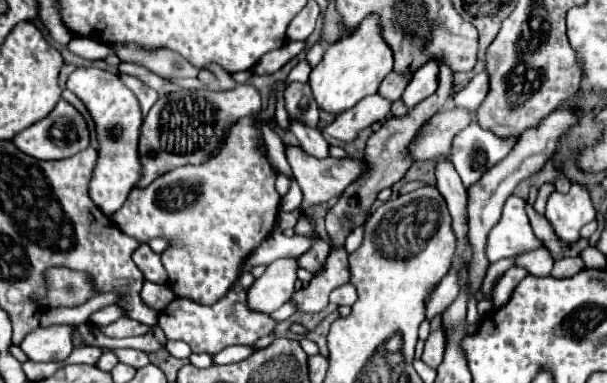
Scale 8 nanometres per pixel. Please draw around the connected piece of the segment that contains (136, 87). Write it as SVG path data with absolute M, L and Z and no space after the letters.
M120 75L120 79L136 95L136 99L140 103L140 109L142 109L142 117L146 117L148 111L150 111L150 107L152 107L152 97L148 95L148 85L144 85L140 79L136 79L132 75Z

